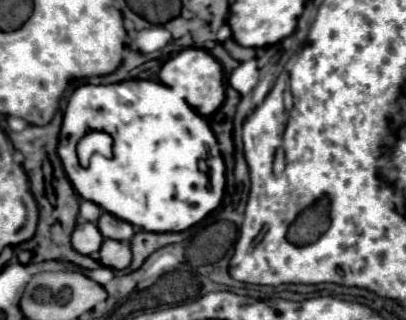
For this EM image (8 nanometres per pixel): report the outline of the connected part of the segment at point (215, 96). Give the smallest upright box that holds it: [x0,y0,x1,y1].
[159,47,225,115]

